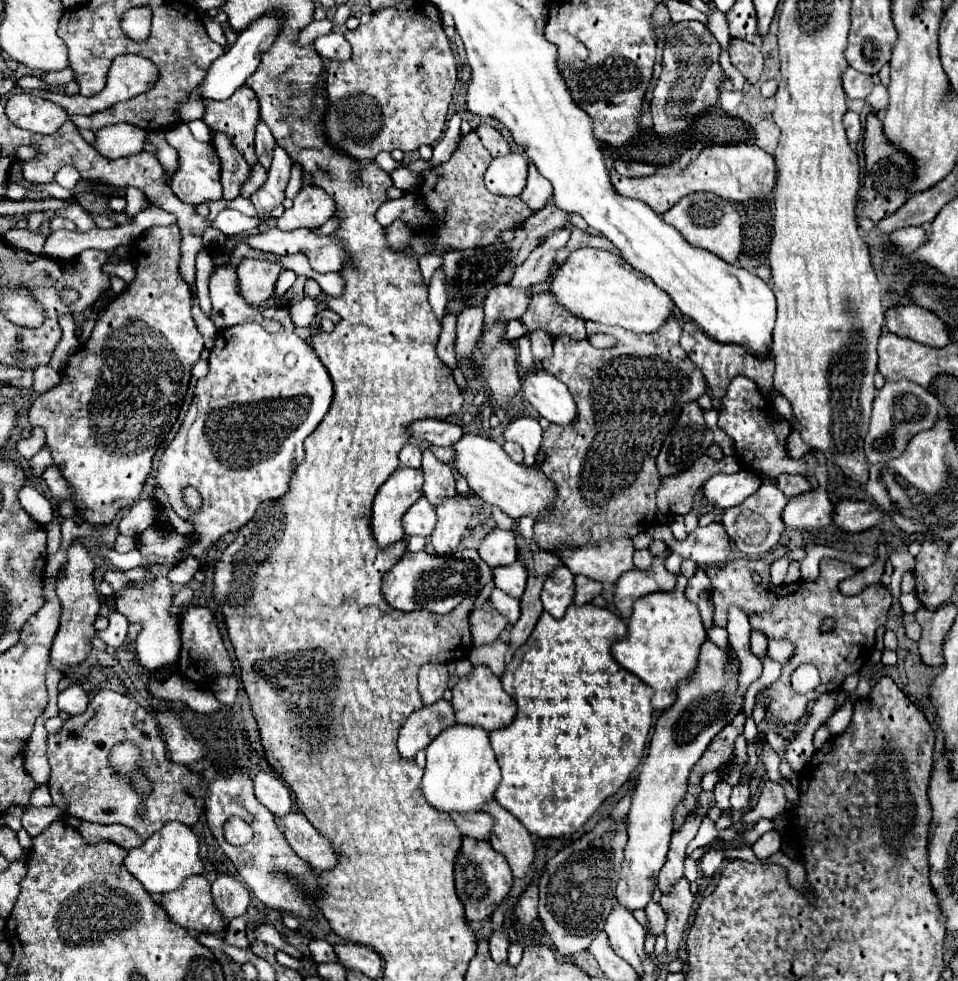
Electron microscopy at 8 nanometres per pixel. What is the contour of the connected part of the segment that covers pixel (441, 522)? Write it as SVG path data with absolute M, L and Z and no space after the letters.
M455 493L453 497L443 499L437 507L437 527L431 535L431 545L437 555L447 555L449 551L457 549L461 543L463 533L473 517L473 505L469 497Z

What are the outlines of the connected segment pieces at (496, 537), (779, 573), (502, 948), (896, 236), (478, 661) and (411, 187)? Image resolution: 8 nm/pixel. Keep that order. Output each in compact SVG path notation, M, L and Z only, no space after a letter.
M495 527L479 545L479 555L481 559L491 567L503 567L503 565L513 565L517 559L517 545L515 537L511 531L503 531Z
M783 557L783 559L777 559L773 565L771 565L771 579L773 583L783 583L785 575L787 575L787 567L789 567L789 559Z
M501 925L499 929L493 931L493 935L489 939L489 947L491 947L491 957L495 961L505 961L507 959L509 937L507 937L507 931L505 931L505 925Z
M905 227L891 233L891 241L899 247L899 253L913 253L925 243L925 229L923 227Z
M495 641L491 645L485 645L485 647L479 647L479 649L473 649L469 653L469 661L473 665L485 665L489 667L497 677L503 675L505 671L505 651L507 651L507 643L503 641Z
M407 167L395 169L395 171L391 173L391 181L393 181L393 185L395 185L397 189L401 189L401 191L409 191L409 193L417 191L417 185L419 185L417 175L413 175Z

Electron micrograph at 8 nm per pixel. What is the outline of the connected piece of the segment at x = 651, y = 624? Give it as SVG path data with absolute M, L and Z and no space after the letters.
M676 553L669 555L665 561L666 569L677 577L677 591L653 593L637 599L627 625L627 635L611 647L617 663L653 689L651 705L657 711L665 711L677 701L677 685L691 679L697 671L699 649L707 639L697 605L689 603L683 595L687 579L680 573L681 563L682 558Z

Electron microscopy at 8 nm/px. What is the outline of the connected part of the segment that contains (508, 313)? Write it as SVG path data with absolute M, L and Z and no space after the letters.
M509 285L497 287L497 291L489 291L483 307L485 309L483 331L489 331L497 323L507 325L513 319L519 319L529 305L529 295L531 295L531 289L513 291Z

